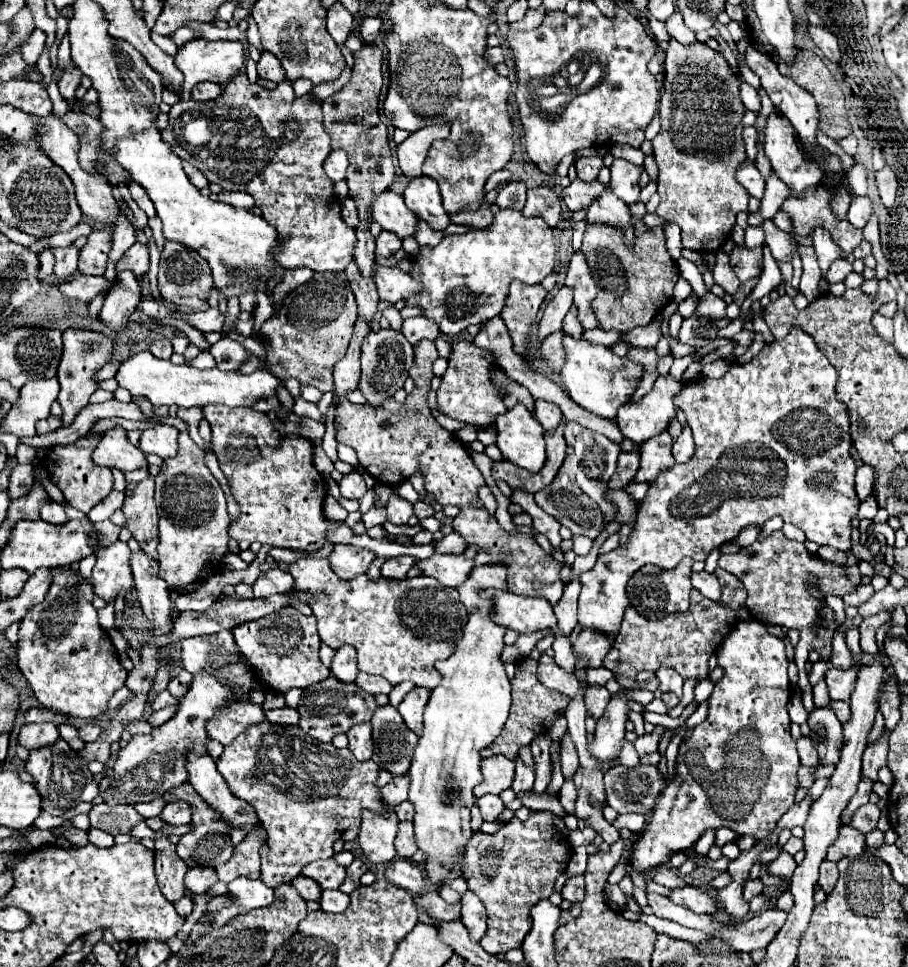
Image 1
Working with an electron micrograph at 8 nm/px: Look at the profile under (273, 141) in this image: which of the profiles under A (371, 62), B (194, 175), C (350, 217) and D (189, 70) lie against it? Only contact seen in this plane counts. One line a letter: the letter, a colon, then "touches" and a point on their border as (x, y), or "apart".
A: touches (323, 126)
B: touches (198, 169)
C: touches (343, 217)
D: touches (233, 76)

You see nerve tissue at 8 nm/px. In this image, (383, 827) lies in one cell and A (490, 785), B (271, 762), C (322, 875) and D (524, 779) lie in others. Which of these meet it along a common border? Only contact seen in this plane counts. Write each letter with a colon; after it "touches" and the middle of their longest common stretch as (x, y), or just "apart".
A: apart
B: touches (372, 811)
C: apart
D: apart

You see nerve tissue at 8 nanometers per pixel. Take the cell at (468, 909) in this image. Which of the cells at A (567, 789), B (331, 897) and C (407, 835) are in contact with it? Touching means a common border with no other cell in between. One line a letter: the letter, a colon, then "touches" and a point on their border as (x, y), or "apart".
A: apart
B: apart
C: apart

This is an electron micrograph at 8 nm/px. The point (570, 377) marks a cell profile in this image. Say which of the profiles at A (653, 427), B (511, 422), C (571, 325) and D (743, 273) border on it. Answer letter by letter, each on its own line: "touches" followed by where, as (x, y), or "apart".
A: touches (619, 407)
B: apart
C: touches (571, 335)
D: apart

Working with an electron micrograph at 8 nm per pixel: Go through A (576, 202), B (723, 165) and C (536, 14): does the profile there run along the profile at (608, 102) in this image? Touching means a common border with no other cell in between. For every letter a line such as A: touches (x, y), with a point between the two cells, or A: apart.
A: apart
B: touches (660, 100)
C: touches (532, 28)

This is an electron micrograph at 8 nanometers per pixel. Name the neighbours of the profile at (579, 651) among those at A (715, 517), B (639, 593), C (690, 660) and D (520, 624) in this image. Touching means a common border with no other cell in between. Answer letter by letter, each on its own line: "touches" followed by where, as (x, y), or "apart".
A: touches (599, 632)
B: apart
C: touches (608, 652)
D: apart

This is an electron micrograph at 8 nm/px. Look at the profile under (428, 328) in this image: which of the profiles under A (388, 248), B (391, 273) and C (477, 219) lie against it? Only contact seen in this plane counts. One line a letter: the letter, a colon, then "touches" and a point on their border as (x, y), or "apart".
A: apart
B: apart
C: apart

